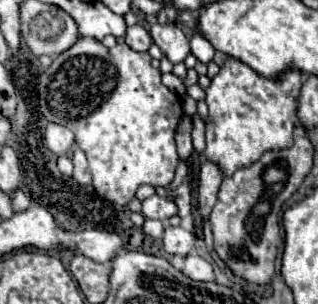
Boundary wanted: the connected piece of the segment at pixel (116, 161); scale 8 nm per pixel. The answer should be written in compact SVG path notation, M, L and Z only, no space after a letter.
M78 39L40 75L38 101L40 113L48 121L74 131L76 143L88 159L92 187L102 199L114 205L128 205L142 183L158 187L168 185L174 179L174 171L178 165L174 135L184 113L180 97L172 93L166 85L162 85L160 71L150 65L148 53L136 53L126 43L118 43L114 49L106 49L94 39Z

